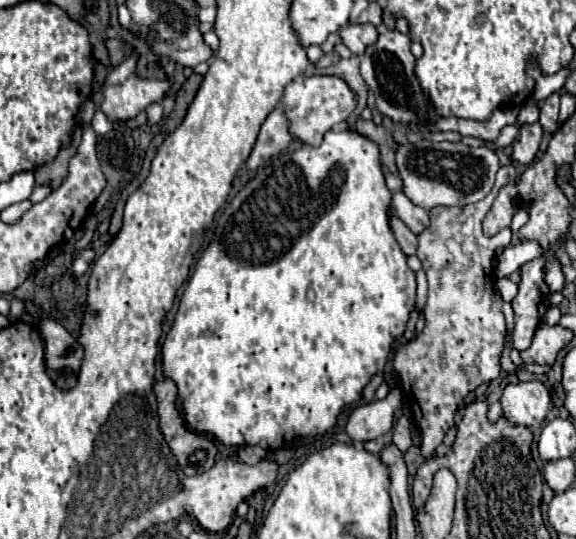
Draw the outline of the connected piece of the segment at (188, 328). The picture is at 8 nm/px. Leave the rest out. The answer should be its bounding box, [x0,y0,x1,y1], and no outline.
[162,130,416,450]

